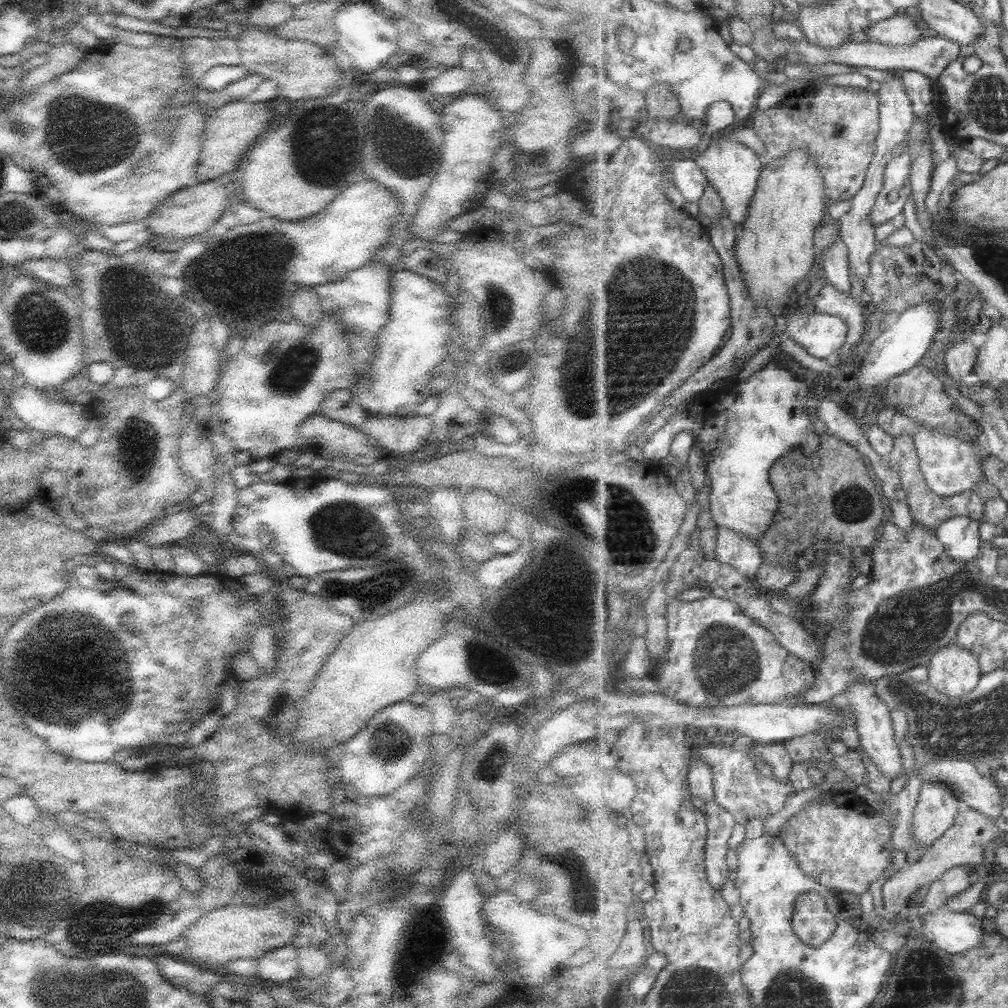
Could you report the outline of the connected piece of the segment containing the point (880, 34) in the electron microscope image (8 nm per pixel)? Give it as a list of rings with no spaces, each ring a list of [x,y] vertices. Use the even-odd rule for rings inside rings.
[[[906,14],[882,20],[882,23],[872,24],[866,31],[868,40],[894,46],[916,44],[927,33],[929,32],[923,24]]]

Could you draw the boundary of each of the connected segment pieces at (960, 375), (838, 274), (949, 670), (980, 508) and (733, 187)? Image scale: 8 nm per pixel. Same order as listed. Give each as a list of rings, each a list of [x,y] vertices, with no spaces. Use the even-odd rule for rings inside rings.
[[[966,339],[956,344],[954,348],[948,350],[946,356],[946,368],[950,376],[954,376],[956,380],[965,379],[966,376],[976,372],[980,348],[976,348],[974,344]]]
[[[841,228],[839,238],[833,243],[829,244],[823,252],[823,266],[825,268],[825,280],[836,286],[844,293],[851,293],[852,278],[850,250],[847,243],[843,240]]]
[[[956,643],[941,648],[928,667],[928,682],[949,698],[970,695],[981,684],[985,674],[977,653]]]
[[[906,432],[895,439],[895,448],[887,460],[892,468],[901,474],[902,487],[906,490],[915,520],[936,534],[941,533],[941,526],[950,518],[965,516],[980,520],[982,516],[987,516],[990,499],[1002,499],[1001,490],[988,480],[984,466],[982,466],[984,474],[982,474],[981,484],[976,489],[952,497],[942,497],[933,492],[933,489],[927,484],[922,470],[921,454],[918,452],[917,441],[914,440],[914,436],[910,436]]]
[[[722,136],[722,138],[713,139],[708,149],[696,159],[706,171],[712,186],[720,192],[720,196],[723,196],[727,216],[739,227],[739,232],[742,232],[746,220],[749,220],[753,197],[757,195],[759,180],[765,167],[762,157],[752,148],[744,146],[742,142],[724,139]]]

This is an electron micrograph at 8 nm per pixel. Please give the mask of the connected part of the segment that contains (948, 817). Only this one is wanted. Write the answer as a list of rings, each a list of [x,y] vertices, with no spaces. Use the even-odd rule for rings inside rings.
[[[925,781],[916,806],[914,835],[918,848],[930,848],[956,825],[964,807],[954,789],[942,781]]]

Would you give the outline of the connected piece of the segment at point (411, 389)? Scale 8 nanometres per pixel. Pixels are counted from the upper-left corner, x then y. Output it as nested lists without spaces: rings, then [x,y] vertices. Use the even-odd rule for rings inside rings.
[[[404,269],[393,272],[390,280],[392,288],[392,300],[390,306],[390,322],[380,328],[376,343],[378,353],[370,363],[370,372],[358,377],[352,395],[354,400],[366,409],[367,415],[410,416],[416,414],[419,404],[432,396],[432,375],[434,369],[449,356],[449,349],[454,345],[457,334],[454,334],[448,316],[448,291],[438,282],[422,274]]]

